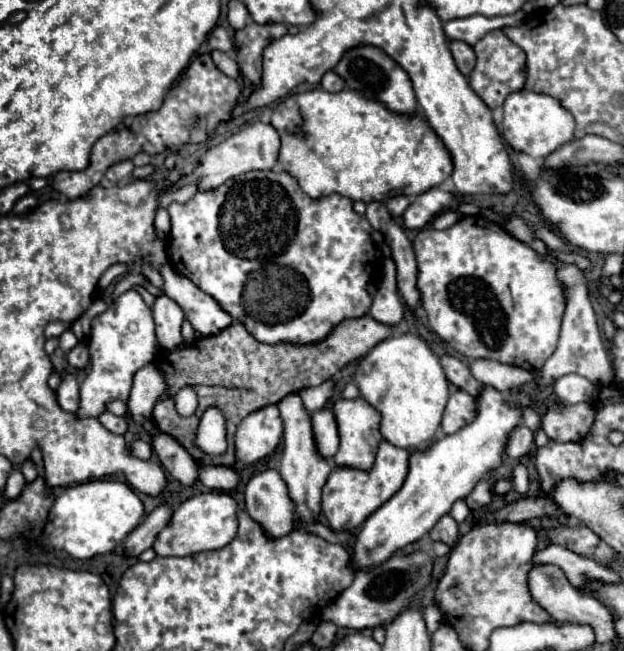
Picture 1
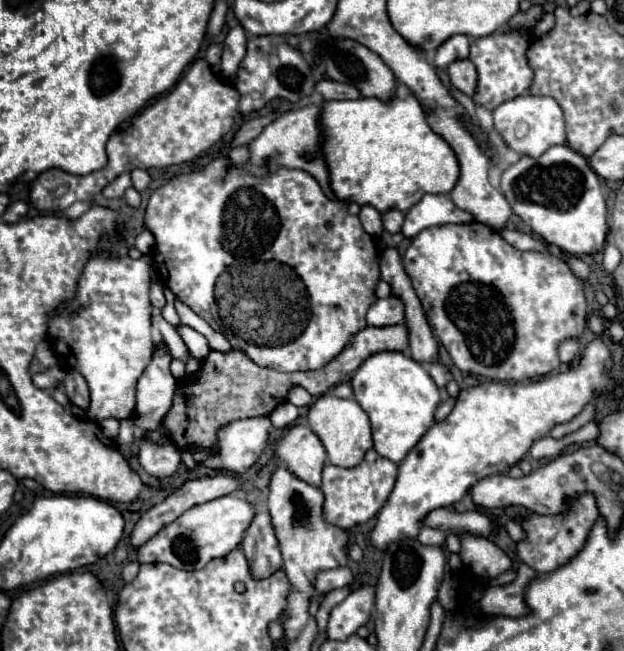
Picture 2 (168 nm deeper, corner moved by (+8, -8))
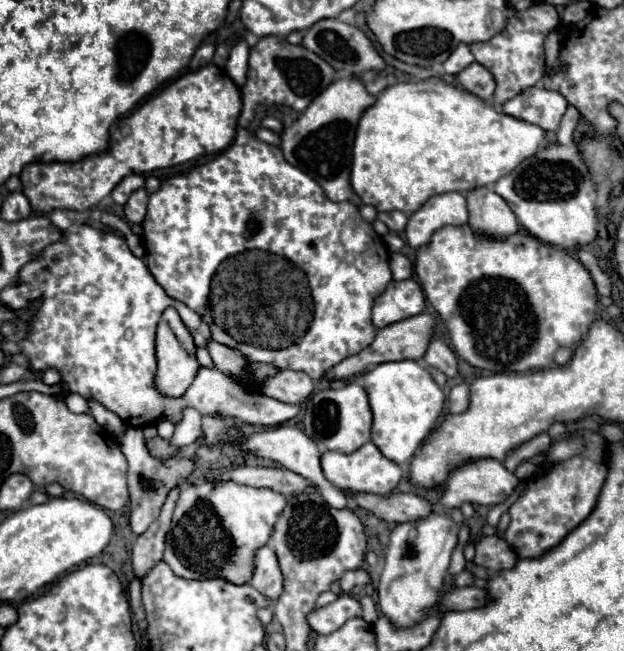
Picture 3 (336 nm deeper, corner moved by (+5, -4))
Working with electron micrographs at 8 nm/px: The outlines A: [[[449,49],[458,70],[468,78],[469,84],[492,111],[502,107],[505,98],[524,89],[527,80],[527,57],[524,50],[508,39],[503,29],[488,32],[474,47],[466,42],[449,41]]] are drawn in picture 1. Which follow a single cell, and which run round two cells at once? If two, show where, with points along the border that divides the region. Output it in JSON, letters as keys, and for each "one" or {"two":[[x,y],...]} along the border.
{"A":{"two":[[473,47],[475,63],[468,77]]}}

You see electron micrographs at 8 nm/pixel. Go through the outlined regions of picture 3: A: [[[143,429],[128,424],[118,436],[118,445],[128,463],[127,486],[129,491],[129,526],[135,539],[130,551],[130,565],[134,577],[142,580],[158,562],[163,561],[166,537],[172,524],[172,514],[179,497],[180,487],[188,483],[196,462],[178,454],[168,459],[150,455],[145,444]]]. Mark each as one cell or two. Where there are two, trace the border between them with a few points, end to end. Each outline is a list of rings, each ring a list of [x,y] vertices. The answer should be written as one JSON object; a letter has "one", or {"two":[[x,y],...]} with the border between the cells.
{"A":{"two":[[179,488],[175,487],[167,495],[159,515],[135,538]]}}

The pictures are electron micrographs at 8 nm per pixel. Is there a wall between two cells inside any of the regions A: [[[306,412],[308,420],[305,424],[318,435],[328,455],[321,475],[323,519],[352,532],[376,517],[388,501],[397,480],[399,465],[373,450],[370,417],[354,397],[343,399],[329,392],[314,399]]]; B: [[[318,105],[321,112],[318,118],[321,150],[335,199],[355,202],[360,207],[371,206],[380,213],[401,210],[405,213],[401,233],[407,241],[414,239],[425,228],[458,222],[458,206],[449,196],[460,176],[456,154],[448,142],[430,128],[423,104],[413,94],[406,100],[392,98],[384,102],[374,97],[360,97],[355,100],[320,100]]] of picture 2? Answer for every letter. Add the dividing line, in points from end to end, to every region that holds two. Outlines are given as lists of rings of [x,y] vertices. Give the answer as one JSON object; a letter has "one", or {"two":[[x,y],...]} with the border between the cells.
{"A":{"two":[[372,449],[353,467],[340,467],[329,462],[327,463]]},"B":{"two":[[448,194],[426,193],[404,212]]}}

